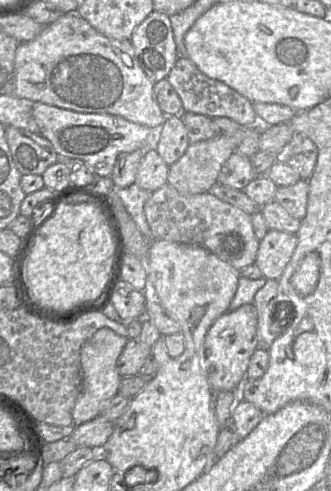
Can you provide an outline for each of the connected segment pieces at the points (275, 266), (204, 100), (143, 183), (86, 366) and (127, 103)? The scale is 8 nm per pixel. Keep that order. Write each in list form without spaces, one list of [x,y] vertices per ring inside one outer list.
[[[269,230],[259,241],[254,263],[266,280],[278,280],[290,261],[296,246],[296,234],[278,230]]]
[[[179,56],[166,78],[182,102],[183,112],[205,115],[211,119],[218,117],[229,118],[241,127],[250,127],[257,124],[253,104],[248,99],[223,82],[204,75],[185,56]]]
[[[151,145],[144,152],[135,183],[142,189],[153,192],[167,184],[169,165]]]
[[[101,328],[82,345],[80,351],[82,390],[72,410],[74,426],[99,416],[105,403],[118,394],[122,377],[117,369],[117,360],[128,340],[127,337],[122,337],[109,328]]]
[[[67,12],[43,27],[32,40],[21,42],[15,53],[15,88],[18,98],[80,113],[110,114],[157,131],[166,119],[154,97],[154,82],[145,74],[130,40],[111,39],[95,30],[77,12]]]

